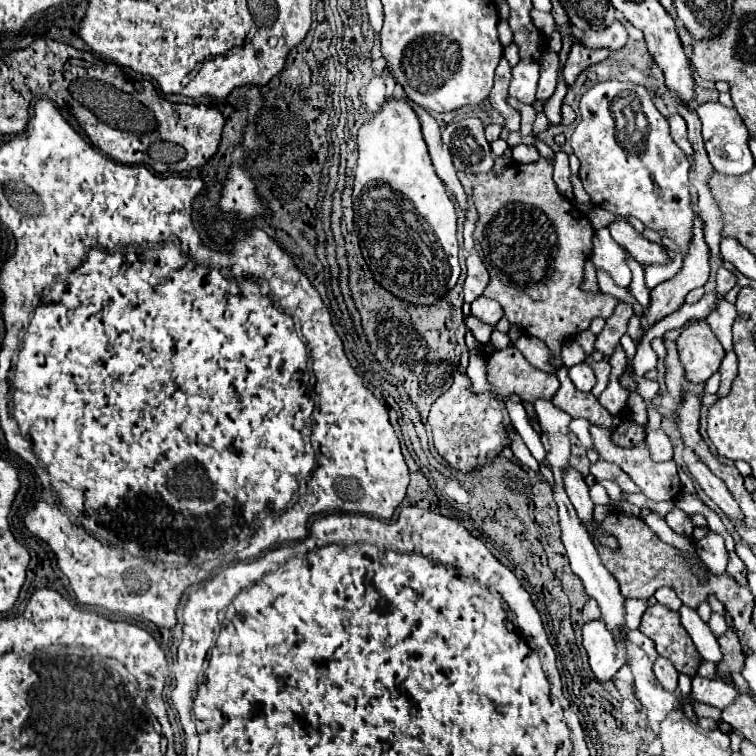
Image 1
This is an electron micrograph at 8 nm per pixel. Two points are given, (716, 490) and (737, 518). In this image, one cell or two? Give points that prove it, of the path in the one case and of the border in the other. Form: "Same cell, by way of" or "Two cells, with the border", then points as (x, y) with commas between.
Same cell, by way of (730, 503)

